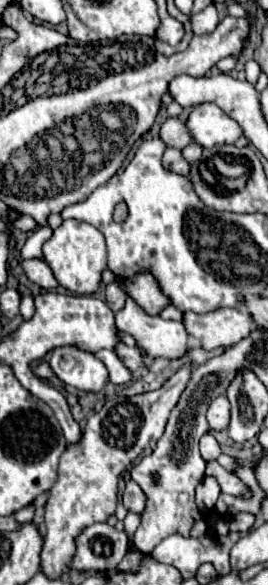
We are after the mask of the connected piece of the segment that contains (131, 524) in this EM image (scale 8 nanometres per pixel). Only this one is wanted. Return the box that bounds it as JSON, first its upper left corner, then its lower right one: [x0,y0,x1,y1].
[124,511,142,551]

